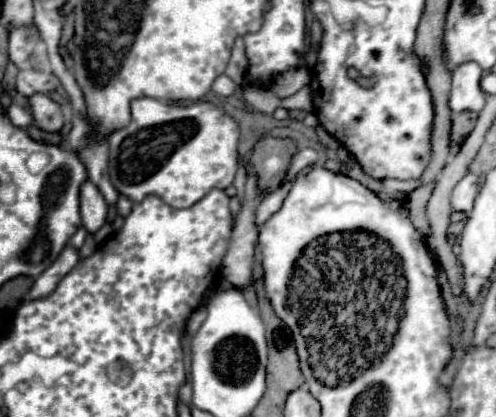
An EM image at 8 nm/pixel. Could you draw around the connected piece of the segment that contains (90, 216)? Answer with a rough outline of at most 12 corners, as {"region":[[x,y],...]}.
{"region":[[90,180],[80,188],[80,214],[92,234],[106,222],[108,204]]}

